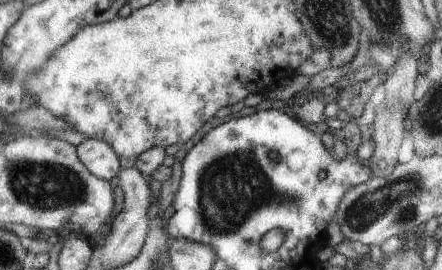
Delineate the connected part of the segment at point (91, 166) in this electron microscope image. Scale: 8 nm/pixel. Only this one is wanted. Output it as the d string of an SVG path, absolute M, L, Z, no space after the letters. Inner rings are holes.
M87 138L76 145L76 154L89 173L99 179L109 180L111 177L117 176L121 169L115 152L104 141Z

